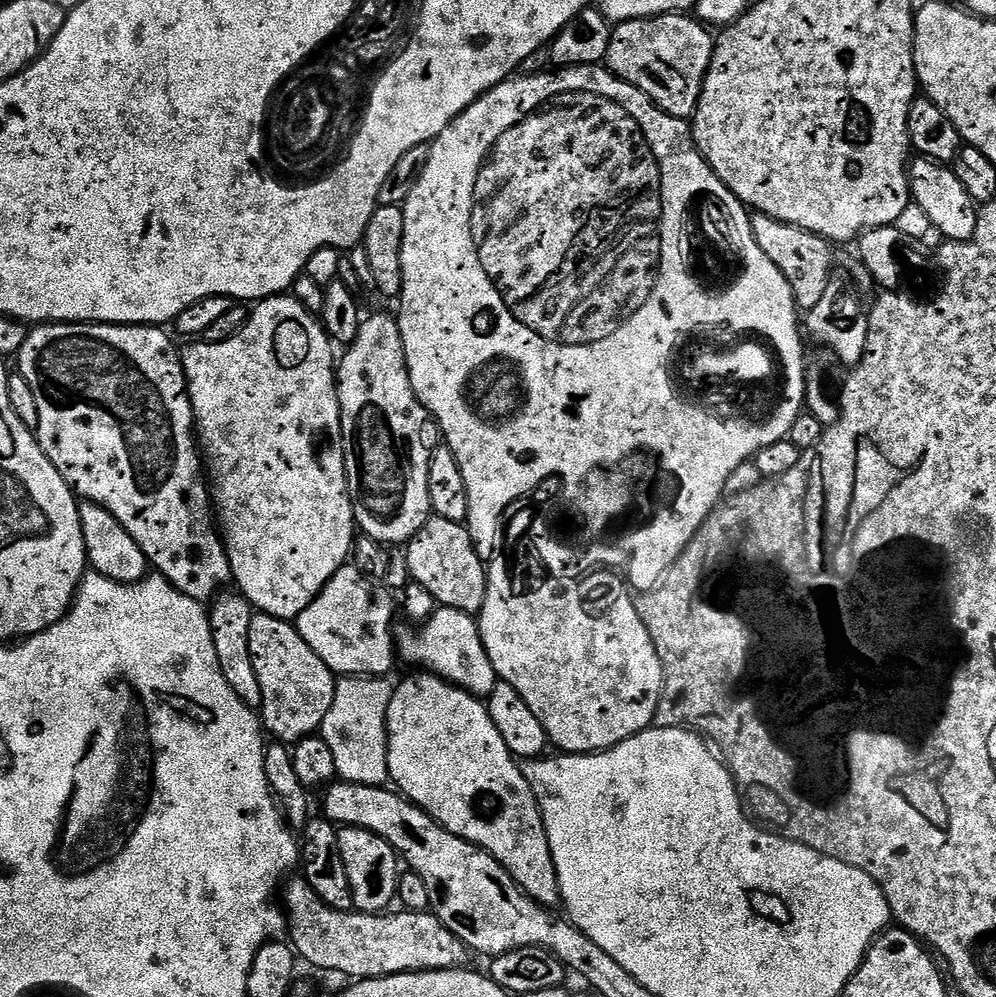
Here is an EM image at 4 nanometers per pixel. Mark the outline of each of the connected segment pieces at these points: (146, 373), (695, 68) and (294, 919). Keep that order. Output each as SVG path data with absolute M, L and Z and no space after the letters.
M51 324L35 325L25 335L24 345L18 353L20 368L18 374L26 378L30 390L38 406L38 422L35 426L36 441L42 446L46 458L62 474L62 478L81 501L88 501L100 507L108 508L125 527L126 533L138 544L145 555L147 563L159 575L164 576L182 594L201 602L213 599L221 590L229 587L232 571L228 561L228 553L224 551L224 541L217 525L214 523L214 508L210 503L210 488L202 471L202 456L198 451L198 440L194 435L192 407L188 397L188 379L184 376L184 367L180 361L181 349L172 345L173 337L167 336L160 326L142 324Z
M688 14L627 20L612 29L606 67L618 78L638 86L666 114L691 121L712 57L714 36L707 31L711 32Z
M302 878L291 880L283 885L282 907L286 913L287 931L289 933L292 931L290 944L303 963L305 960L306 963L313 964L324 972L341 972L344 976L352 976L348 978L353 981L373 980L403 972L446 970L461 967L465 963L464 943L437 916L433 916L431 911L392 910L387 914L355 910L339 912L326 906L326 902L322 902L322 898L318 898L318 894L314 894L314 890L310 890L310 886Z

